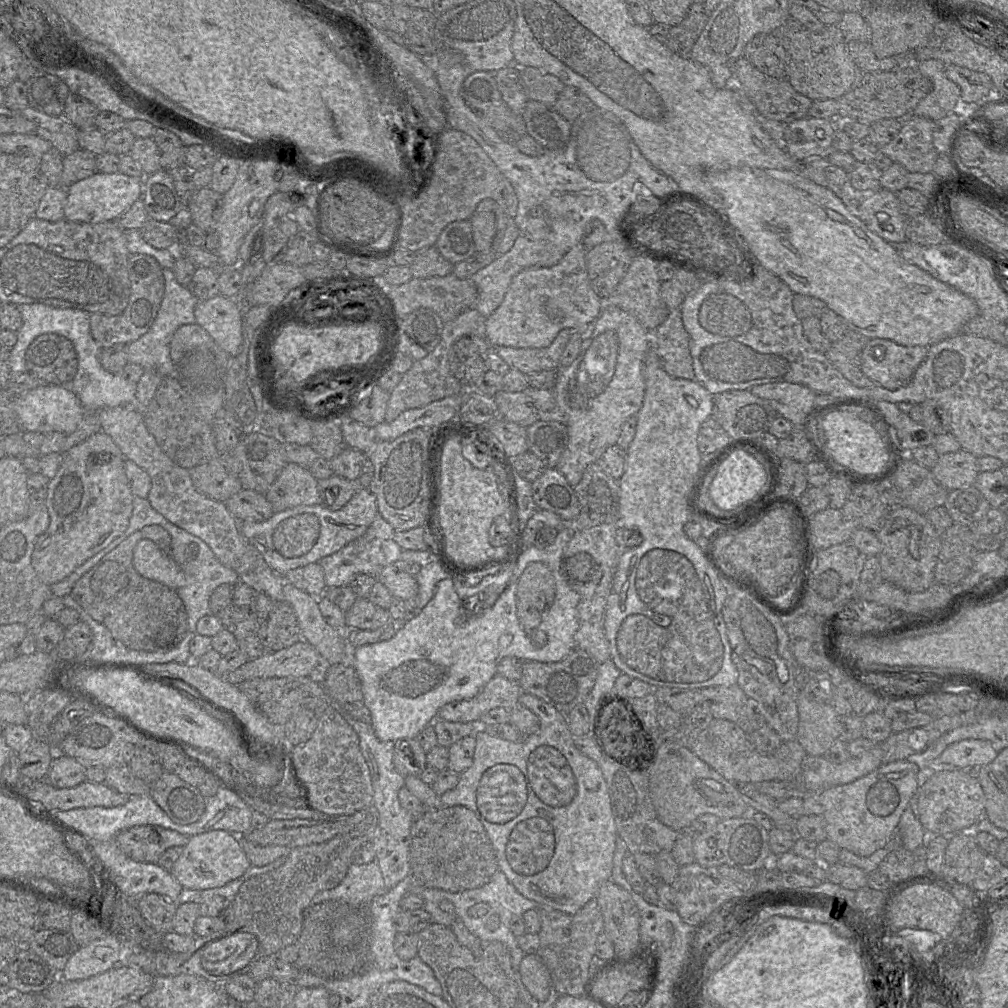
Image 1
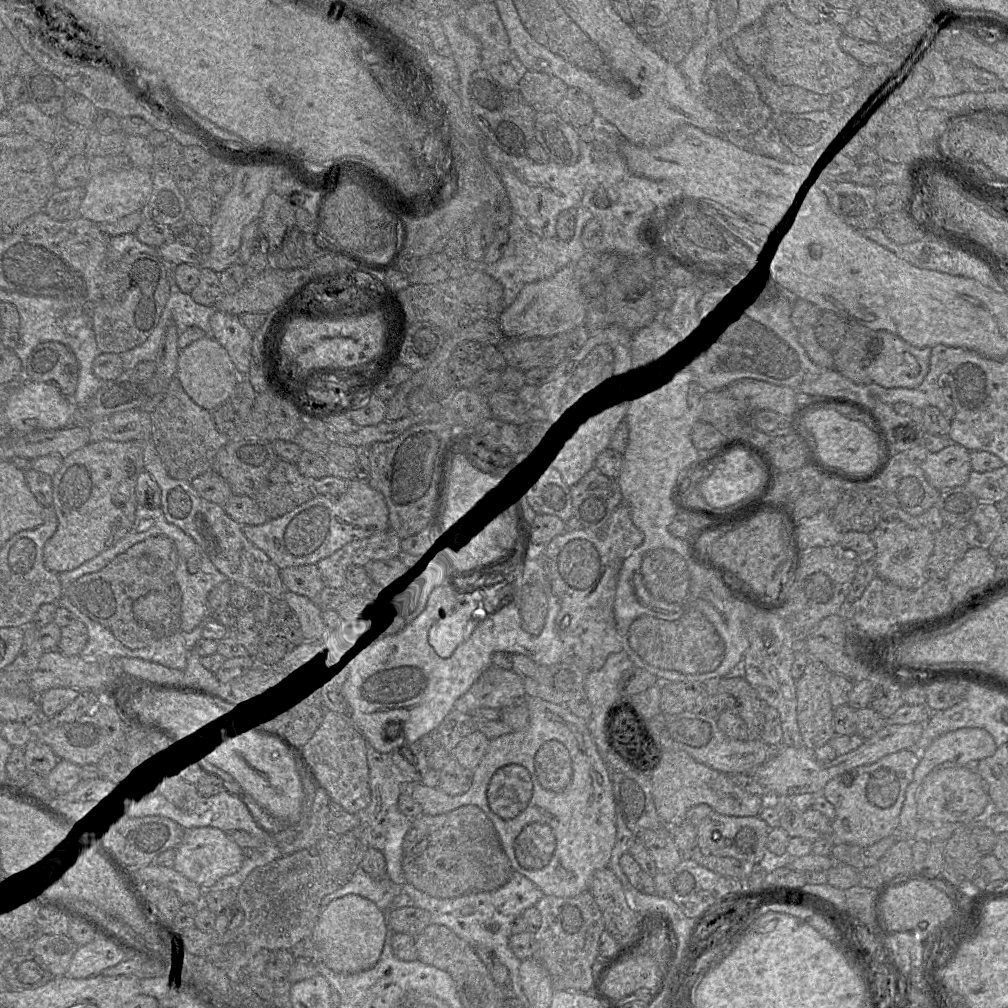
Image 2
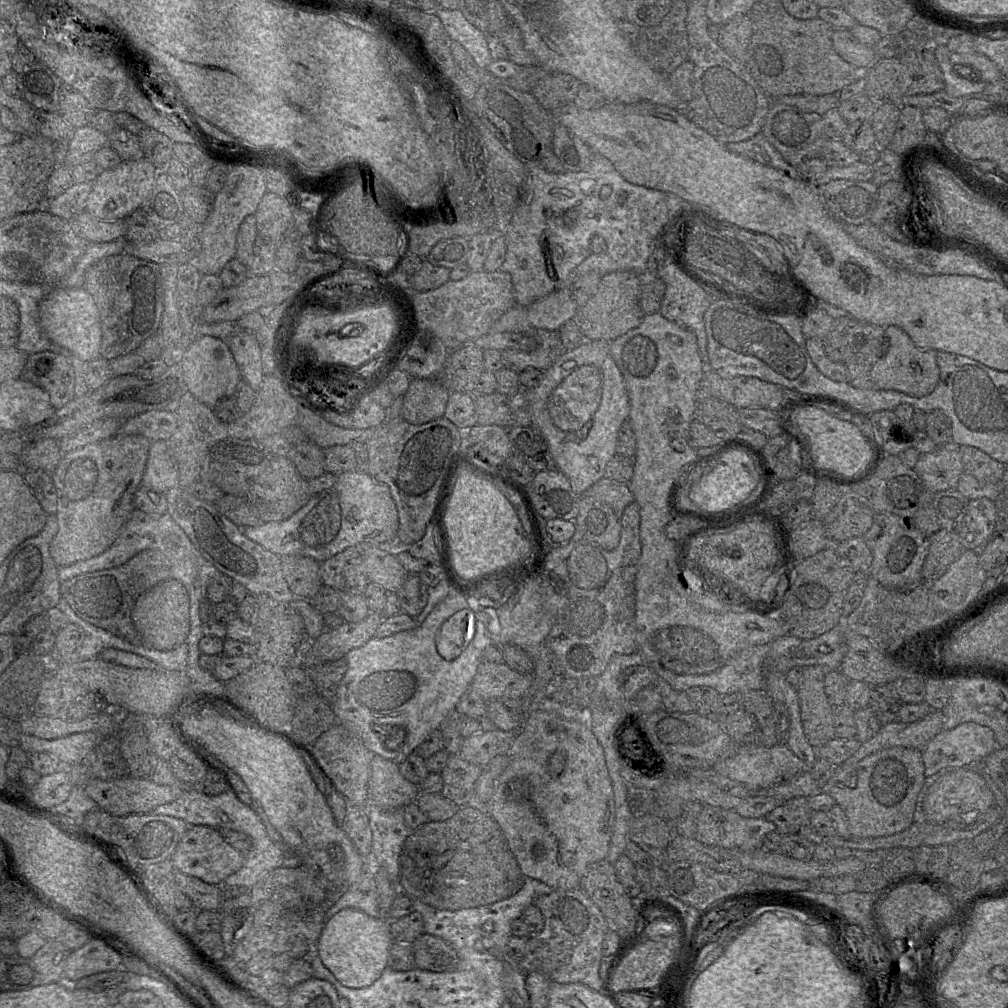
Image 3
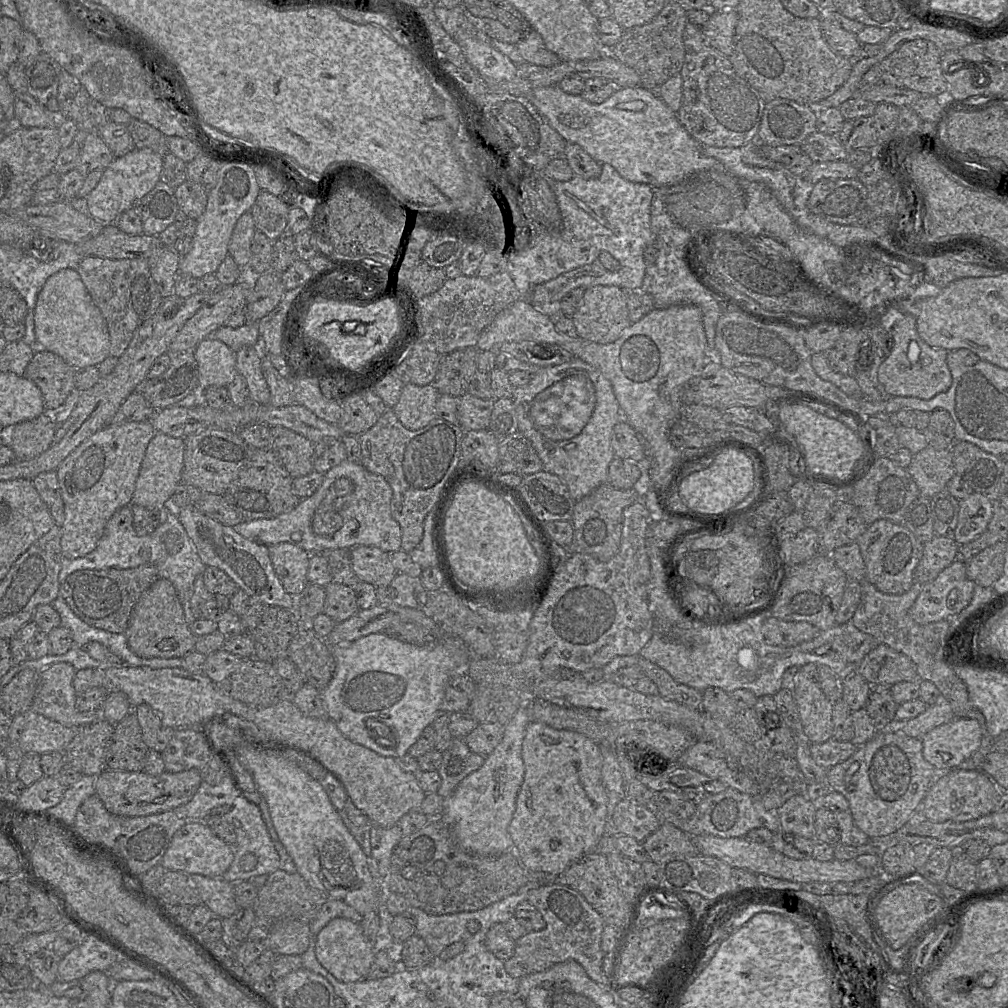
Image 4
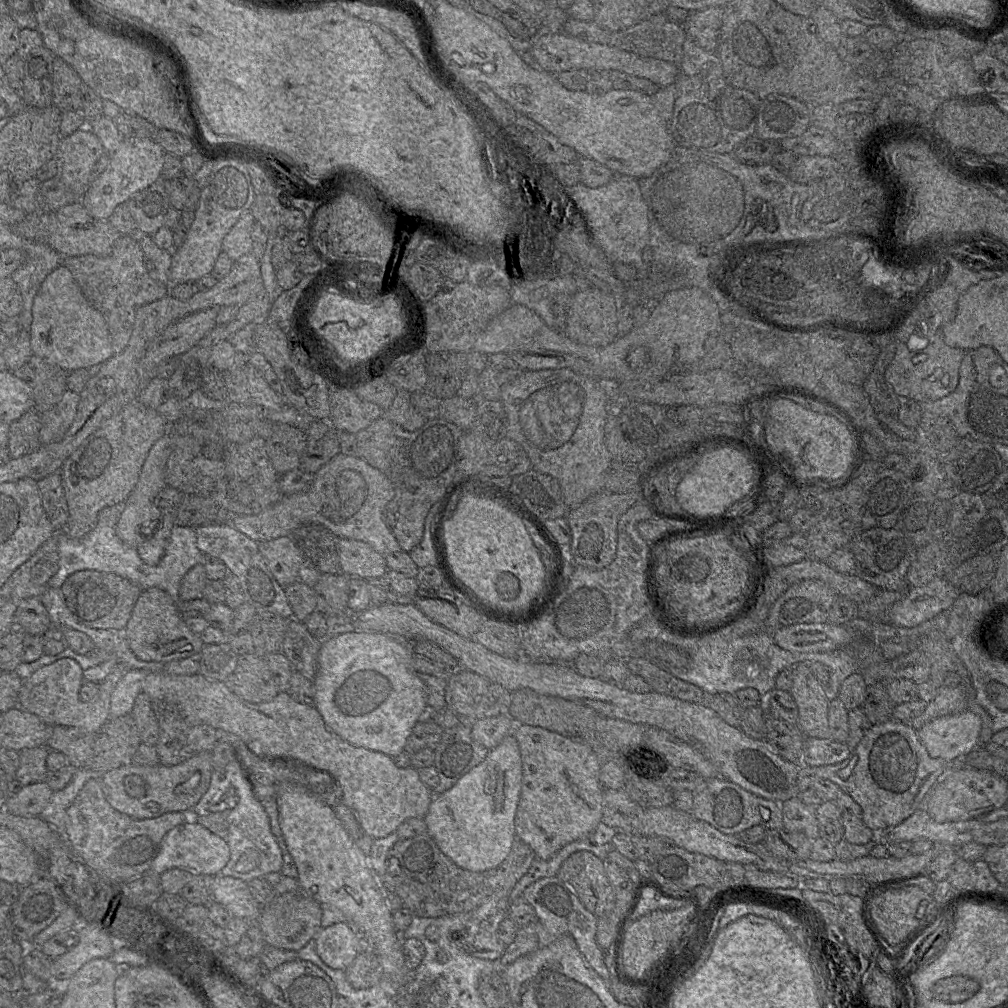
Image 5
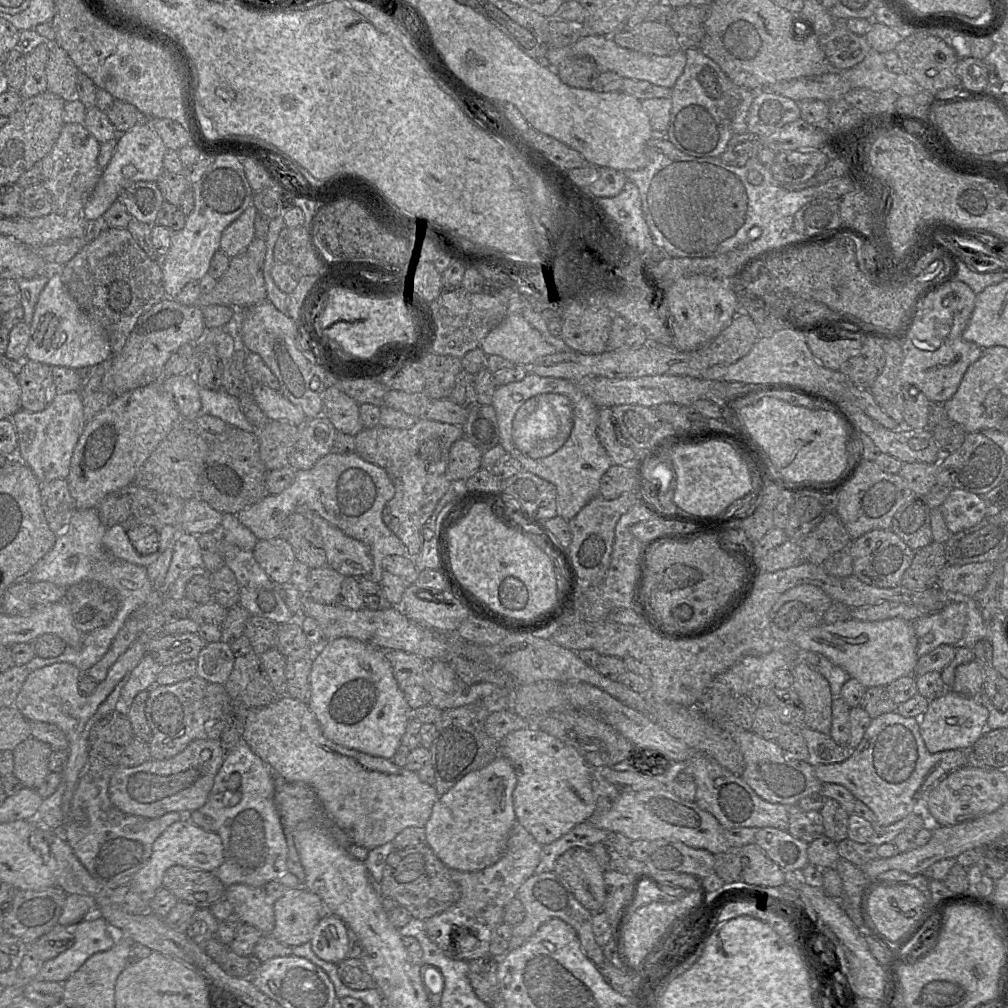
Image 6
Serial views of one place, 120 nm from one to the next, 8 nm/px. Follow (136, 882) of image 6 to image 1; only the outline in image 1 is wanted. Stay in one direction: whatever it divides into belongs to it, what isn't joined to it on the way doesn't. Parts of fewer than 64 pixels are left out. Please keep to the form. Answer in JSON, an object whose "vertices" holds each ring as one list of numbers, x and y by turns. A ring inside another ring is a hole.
{"vertices":[[213,830,189,837,170,872,183,888,206,890,224,886,241,877,250,866,240,837,225,830]]}

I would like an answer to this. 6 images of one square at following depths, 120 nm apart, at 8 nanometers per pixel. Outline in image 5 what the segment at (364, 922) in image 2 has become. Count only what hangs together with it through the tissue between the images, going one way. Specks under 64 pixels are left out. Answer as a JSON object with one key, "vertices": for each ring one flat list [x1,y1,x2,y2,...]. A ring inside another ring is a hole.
{"vertices":[[335,923,315,935,316,953,330,968,345,970,358,955,355,933,346,923]]}

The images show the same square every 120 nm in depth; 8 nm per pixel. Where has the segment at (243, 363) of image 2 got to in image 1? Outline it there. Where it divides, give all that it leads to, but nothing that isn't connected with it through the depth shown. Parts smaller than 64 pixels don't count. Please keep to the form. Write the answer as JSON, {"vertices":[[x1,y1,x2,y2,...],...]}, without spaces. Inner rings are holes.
{"vertices":[[221,294,199,301,194,309,196,323,216,344,235,357,243,344,243,306,235,298]]}

